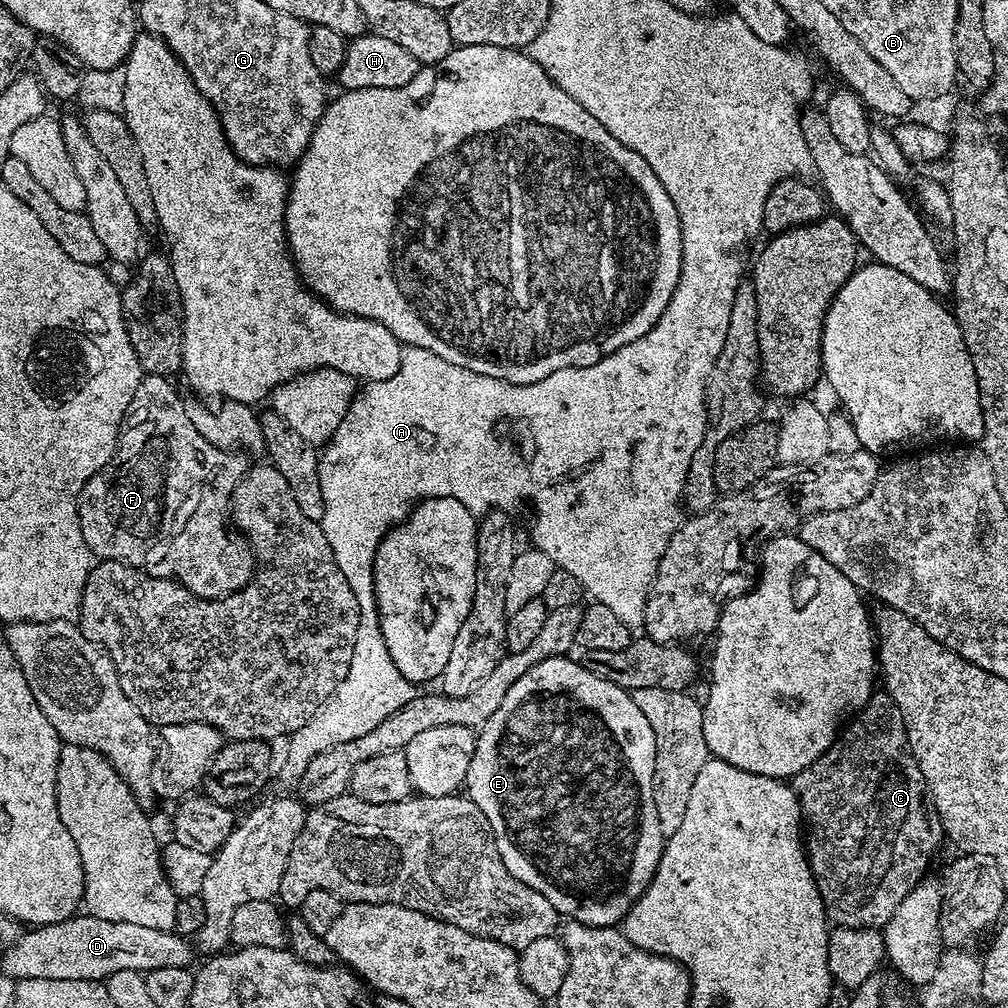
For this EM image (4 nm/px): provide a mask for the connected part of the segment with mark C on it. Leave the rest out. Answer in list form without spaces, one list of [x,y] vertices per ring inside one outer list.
[[[873,694],[866,707],[855,713],[851,723],[840,730],[835,742],[810,766],[806,766],[804,770],[794,776],[790,783],[799,799],[801,817],[806,831],[805,855],[808,858],[808,865],[811,866],[812,877],[818,878],[818,884],[822,890],[821,896],[824,896],[822,900],[824,912],[829,921],[833,925],[843,928],[875,928],[877,930],[883,928],[888,924],[894,910],[898,910],[898,906],[902,906],[902,900],[906,898],[906,894],[910,894],[910,890],[914,890],[917,882],[925,879],[927,872],[924,871],[931,866],[932,859],[935,858],[936,851],[940,848],[940,843],[945,843],[946,840],[944,827],[940,824],[940,815],[936,813],[936,809],[930,803],[928,788],[924,785],[920,767],[916,765],[916,759],[912,756],[909,736],[906,734],[906,726],[900,708],[892,701],[891,696]]]

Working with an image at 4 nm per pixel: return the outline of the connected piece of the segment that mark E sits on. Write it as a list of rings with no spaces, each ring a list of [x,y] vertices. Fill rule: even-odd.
[[[567,655],[551,656],[538,662],[510,690],[506,690],[506,698],[502,698],[502,706],[490,714],[490,718],[479,729],[476,737],[476,749],[470,762],[468,779],[466,781],[466,795],[469,800],[486,814],[496,836],[498,854],[502,862],[506,862],[506,870],[518,878],[518,882],[526,882],[554,910],[568,920],[577,920],[586,926],[611,928],[619,925],[624,915],[634,906],[634,902],[650,886],[656,873],[658,862],[664,853],[665,836],[662,826],[658,822],[658,810],[654,810],[654,762],[656,761],[656,743],[654,730],[650,730],[650,722],[646,722],[646,714],[638,710],[632,701],[629,689],[614,686],[614,682],[606,682],[606,678],[598,678],[598,674],[590,674],[579,659],[568,660]]]

